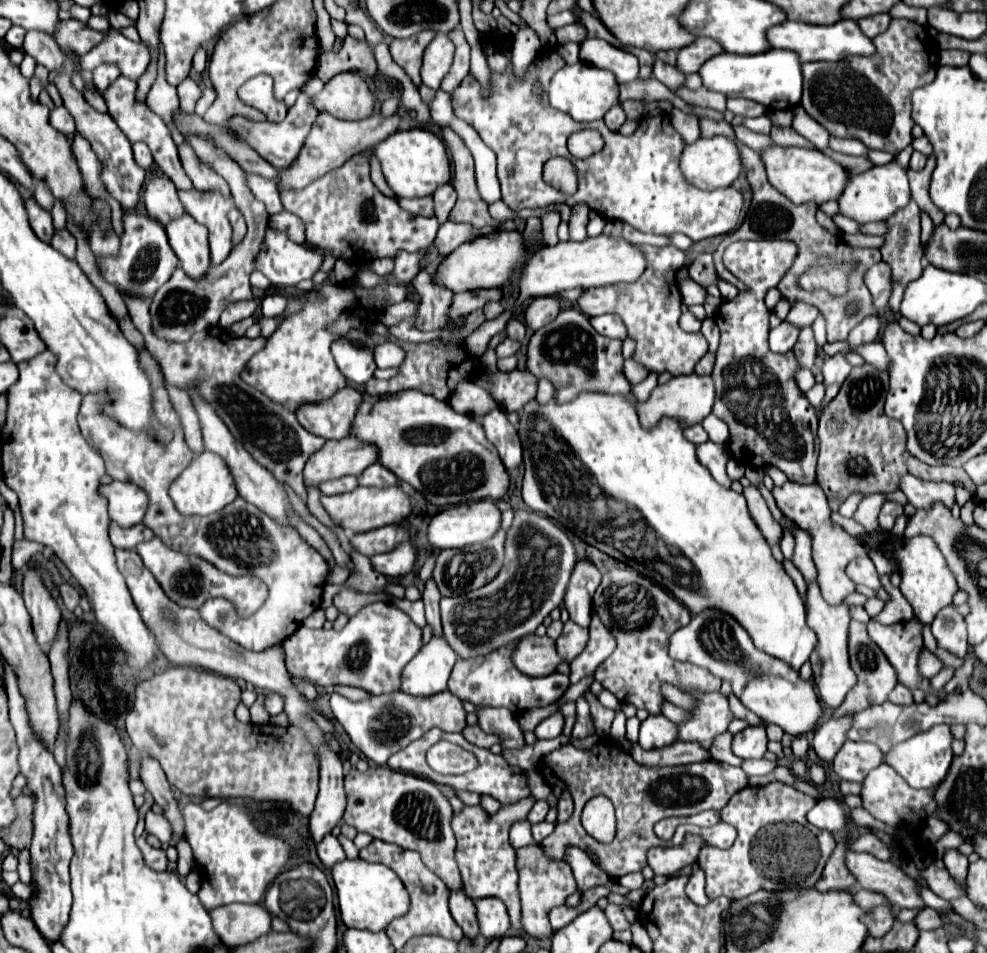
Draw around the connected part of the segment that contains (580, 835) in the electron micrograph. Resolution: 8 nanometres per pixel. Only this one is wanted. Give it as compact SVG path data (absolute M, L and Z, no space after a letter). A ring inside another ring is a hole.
M612 738L600 740L592 750L578 750L570 744L560 746L558 750L546 754L542 758L542 764L554 770L554 774L564 782L566 790L574 798L572 818L566 824L556 826L554 832L540 842L542 852L550 856L550 860L564 860L566 848L578 846L580 850L586 850L588 854L596 856L596 864L614 880L624 874L642 870L646 866L646 850L650 850L652 846L662 846L662 840L658 840L652 830L658 820L670 816L686 816L686 814L692 816L708 808L720 810L748 782L748 776L742 768L716 760L706 760L686 766L644 768L638 766L630 754L620 752L614 746ZM598 794L608 796L616 808L618 830L612 844L602 844L594 840L580 824L580 812L584 808L584 802L588 802L592 796Z

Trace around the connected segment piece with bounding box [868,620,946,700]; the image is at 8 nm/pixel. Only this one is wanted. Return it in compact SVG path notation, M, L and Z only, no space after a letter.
M908 620L908 622L898 622L898 624L892 624L892 626L882 626L882 624L868 622L868 636L886 654L888 662L894 666L894 670L898 674L898 682L900 684L904 684L910 690L916 688L916 690L922 690L926 694L936 694L938 700L946 700L946 692L944 690L934 690L930 680L924 678L920 674L920 670L918 670L918 654L922 650L922 624L920 622Z

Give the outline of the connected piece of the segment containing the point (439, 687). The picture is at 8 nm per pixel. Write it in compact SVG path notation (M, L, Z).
M432 638L406 664L400 690L420 698L428 698L448 690L448 678L456 664L456 658L456 652L446 644L444 638Z

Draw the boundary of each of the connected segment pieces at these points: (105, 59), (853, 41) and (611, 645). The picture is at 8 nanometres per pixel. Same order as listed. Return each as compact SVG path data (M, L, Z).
M106 30L106 38L88 54L78 58L82 70L94 70L100 64L116 64L120 74L138 80L150 62L150 52L142 42L130 42L118 30Z
M840 20L838 24L830 26L810 26L804 22L782 22L778 26L772 26L768 30L768 40L772 48L786 48L800 56L802 62L814 62L814 60L844 60L848 56L872 56L874 54L874 42L864 36L856 20Z
M592 616L590 640L582 650L582 654L570 662L570 682L576 684L582 678L594 676L596 668L614 652L614 648L616 648L616 642L608 632L608 628L604 628L598 616Z

